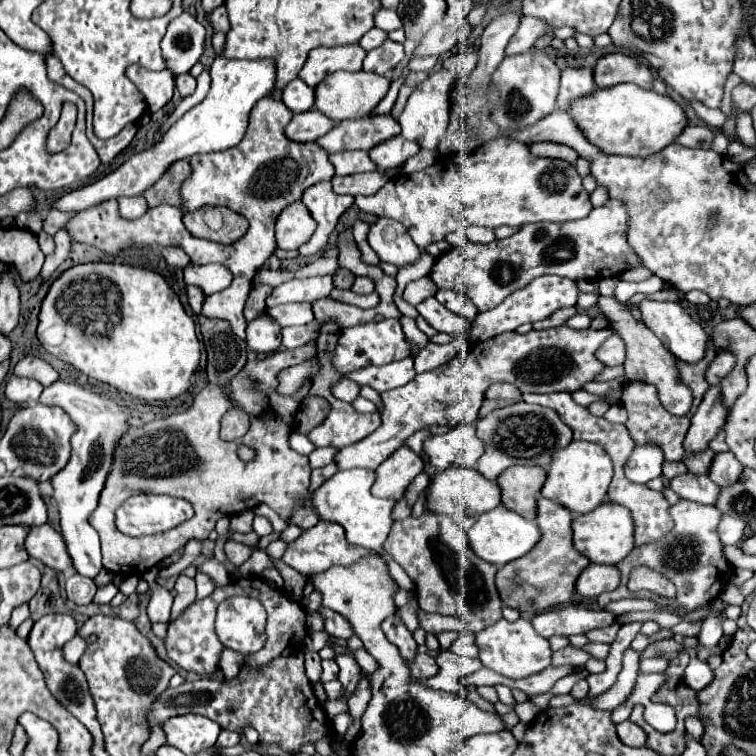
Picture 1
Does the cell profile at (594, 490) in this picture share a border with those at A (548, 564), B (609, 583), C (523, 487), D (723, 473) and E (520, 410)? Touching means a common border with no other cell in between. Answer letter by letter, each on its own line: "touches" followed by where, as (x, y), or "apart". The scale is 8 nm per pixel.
A: touches (558, 503)
B: apart
C: touches (543, 483)
D: apart
E: touches (556, 451)

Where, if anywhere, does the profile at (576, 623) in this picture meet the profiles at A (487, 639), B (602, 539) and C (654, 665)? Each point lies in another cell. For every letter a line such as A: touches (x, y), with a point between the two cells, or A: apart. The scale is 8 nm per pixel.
A: touches (536, 630)
B: apart
C: apart

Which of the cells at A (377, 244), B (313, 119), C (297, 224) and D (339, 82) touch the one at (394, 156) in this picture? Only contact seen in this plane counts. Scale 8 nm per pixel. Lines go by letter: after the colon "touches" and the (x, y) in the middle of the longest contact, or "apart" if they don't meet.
A: apart
B: apart
C: apart
D: apart

